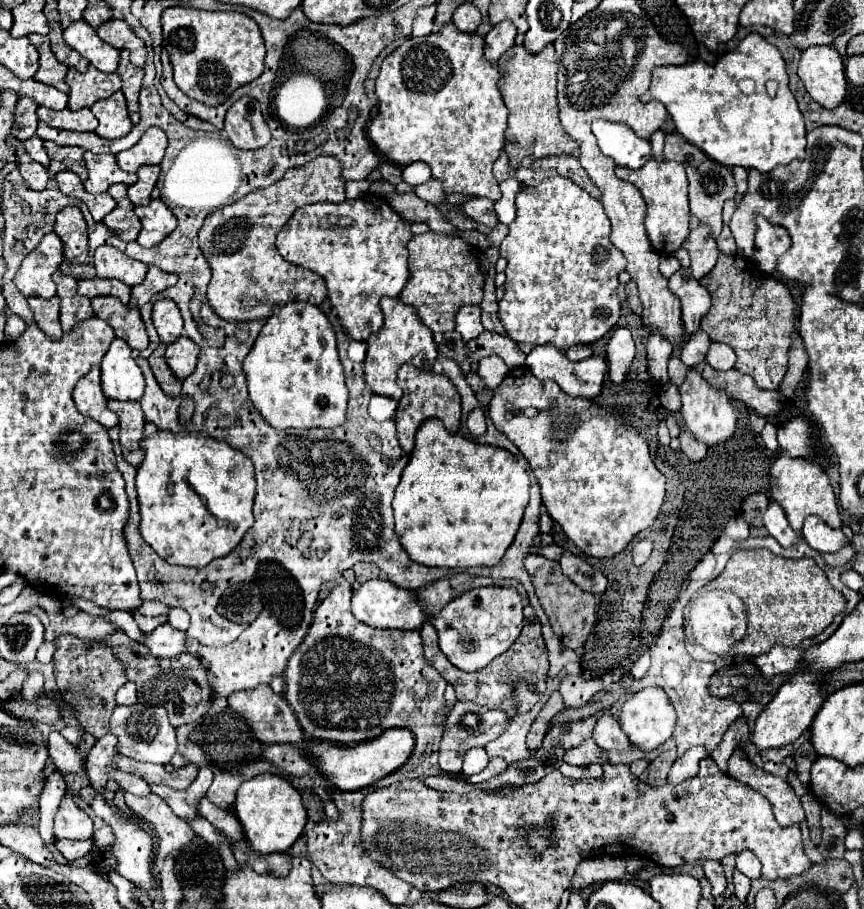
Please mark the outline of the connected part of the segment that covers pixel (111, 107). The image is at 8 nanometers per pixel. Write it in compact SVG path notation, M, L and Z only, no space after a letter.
M116 92L106 100L98 100L90 110L100 122L96 128L96 134L100 138L116 140L116 138L126 136L132 130L132 122L128 118L126 100L122 92Z

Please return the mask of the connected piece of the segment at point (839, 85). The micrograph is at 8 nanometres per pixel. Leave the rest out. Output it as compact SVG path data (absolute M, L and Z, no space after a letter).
M812 46L802 52L798 76L814 102L836 108L846 96L844 60L832 46Z

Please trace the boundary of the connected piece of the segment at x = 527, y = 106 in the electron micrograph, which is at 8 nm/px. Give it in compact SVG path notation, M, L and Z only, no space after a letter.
M514 44L504 56L498 60L498 70L502 74L498 88L502 90L506 108L510 110L508 114L508 128L506 128L506 154L510 156L510 164L514 168L518 166L530 166L536 158L544 156L554 156L554 154L572 154L578 146L576 140L570 138L570 134L562 128L558 120L558 98L556 98L556 74L558 74L558 62L554 54L554 46L548 44L542 54L528 54L528 50L520 44Z

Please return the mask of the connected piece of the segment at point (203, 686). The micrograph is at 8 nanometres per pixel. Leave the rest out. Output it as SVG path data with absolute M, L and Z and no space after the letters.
M114 632L112 636L104 638L104 642L108 642L114 654L126 664L128 680L138 686L138 702L150 706L164 706L174 728L194 722L210 710L212 676L208 670L204 670L204 666L200 666L200 660L196 656L180 654L176 658L156 658L144 644L130 640L124 632Z

